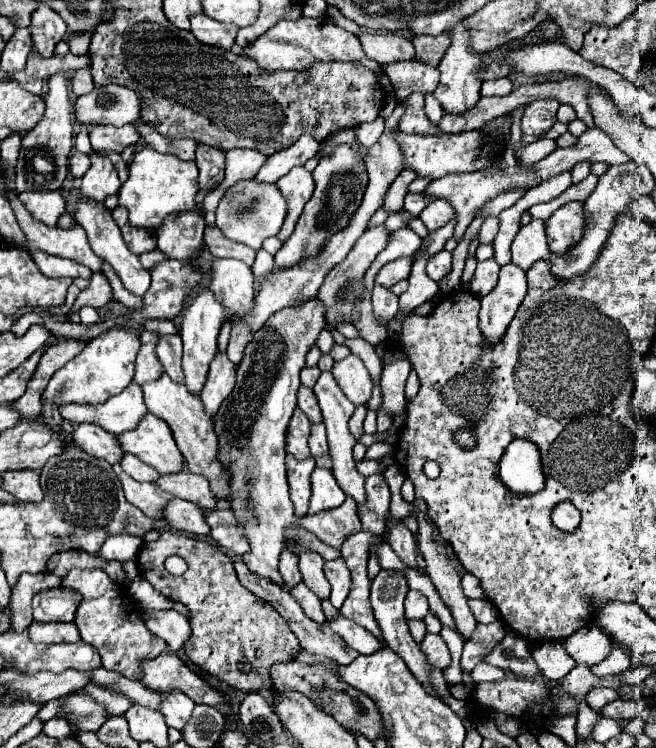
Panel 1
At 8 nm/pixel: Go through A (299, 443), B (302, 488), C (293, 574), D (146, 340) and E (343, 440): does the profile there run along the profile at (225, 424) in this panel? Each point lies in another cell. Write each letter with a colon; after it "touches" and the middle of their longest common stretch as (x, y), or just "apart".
A: touches (286, 429)
B: touches (288, 491)
C: touches (279, 570)
D: apart
E: touches (353, 499)

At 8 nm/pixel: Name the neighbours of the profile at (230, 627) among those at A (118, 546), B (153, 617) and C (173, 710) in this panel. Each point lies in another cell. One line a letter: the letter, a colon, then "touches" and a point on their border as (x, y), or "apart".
A: touches (139, 550)
B: touches (190, 630)
C: apart

